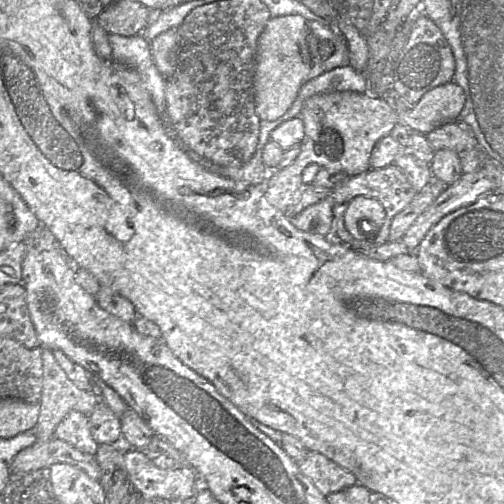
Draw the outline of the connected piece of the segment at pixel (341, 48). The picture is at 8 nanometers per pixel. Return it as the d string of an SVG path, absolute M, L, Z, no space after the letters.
M301 15L271 17L257 43L254 79L257 115L265 121L281 118L290 109L303 84L324 72L347 65L346 43L330 28Z

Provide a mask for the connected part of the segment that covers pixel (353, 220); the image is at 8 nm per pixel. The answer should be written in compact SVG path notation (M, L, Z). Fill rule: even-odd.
M358 196L346 210L345 224L355 239L364 241L376 237L385 218L385 209L378 200Z

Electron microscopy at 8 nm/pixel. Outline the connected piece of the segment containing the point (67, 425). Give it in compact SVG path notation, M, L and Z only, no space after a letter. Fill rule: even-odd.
M70 411L58 424L55 437L88 454L96 455L99 444L90 431L90 417L79 411Z

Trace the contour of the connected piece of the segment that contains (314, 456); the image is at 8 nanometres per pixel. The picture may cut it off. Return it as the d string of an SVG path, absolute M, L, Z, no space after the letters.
M309 451L297 464L301 473L326 497L358 484L354 474L318 452Z

